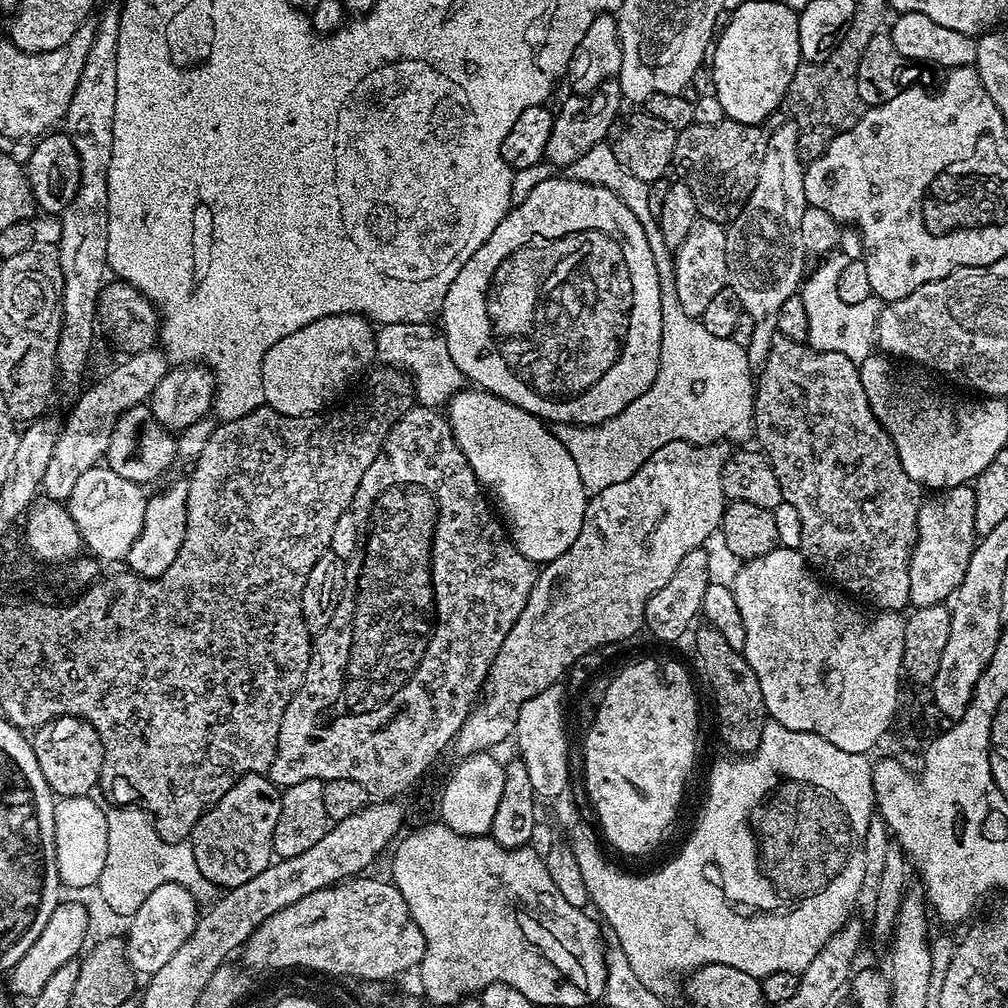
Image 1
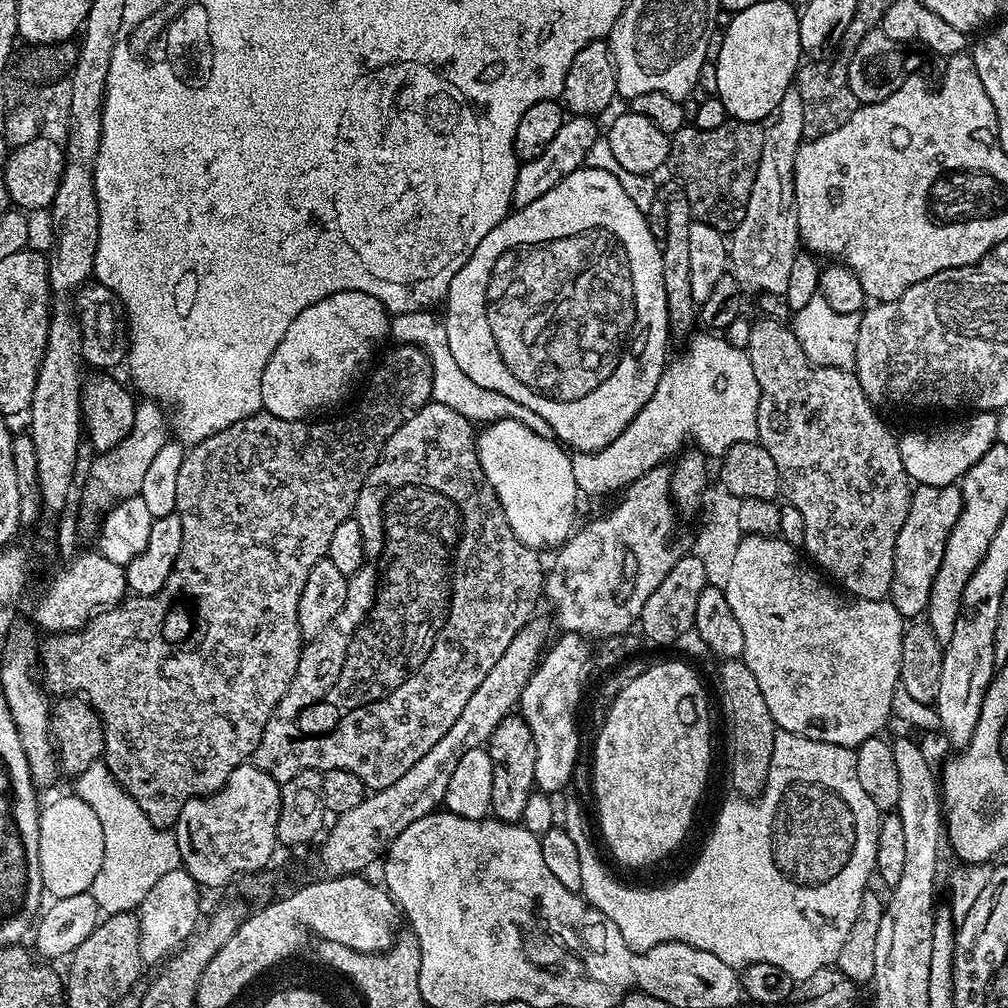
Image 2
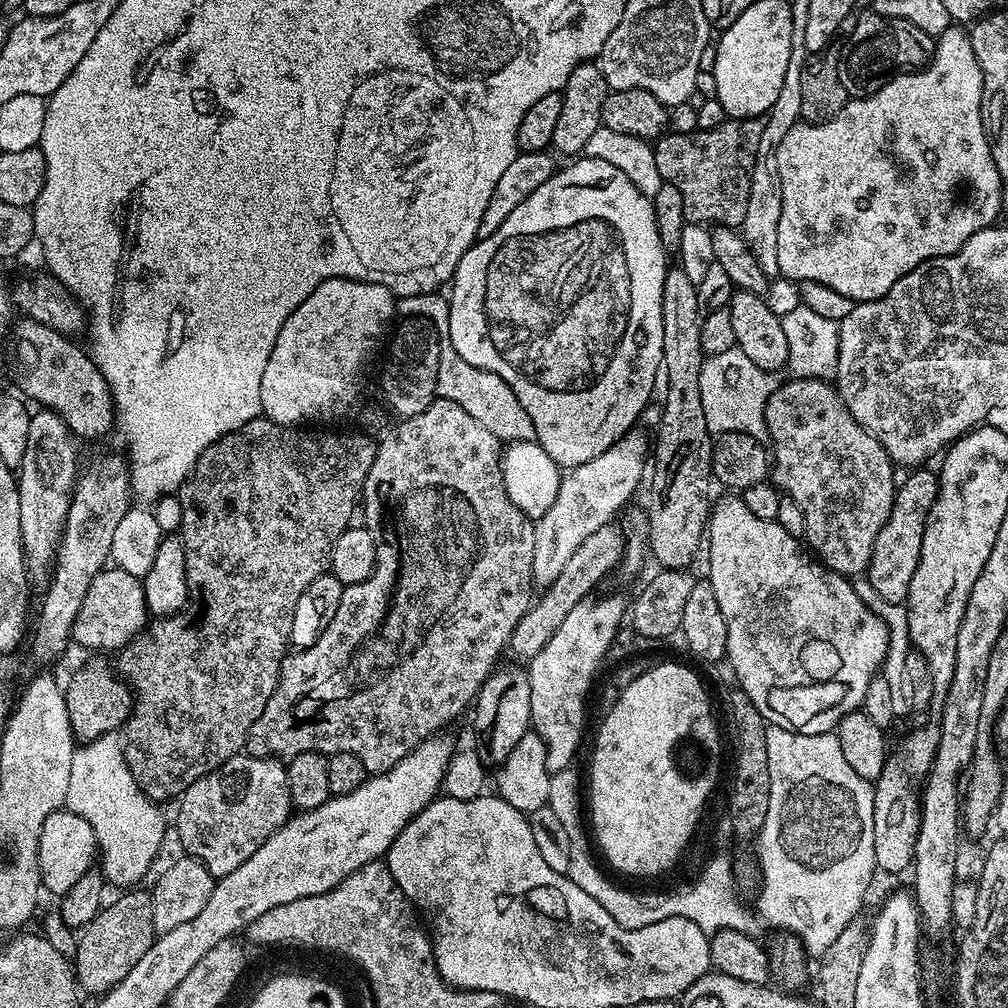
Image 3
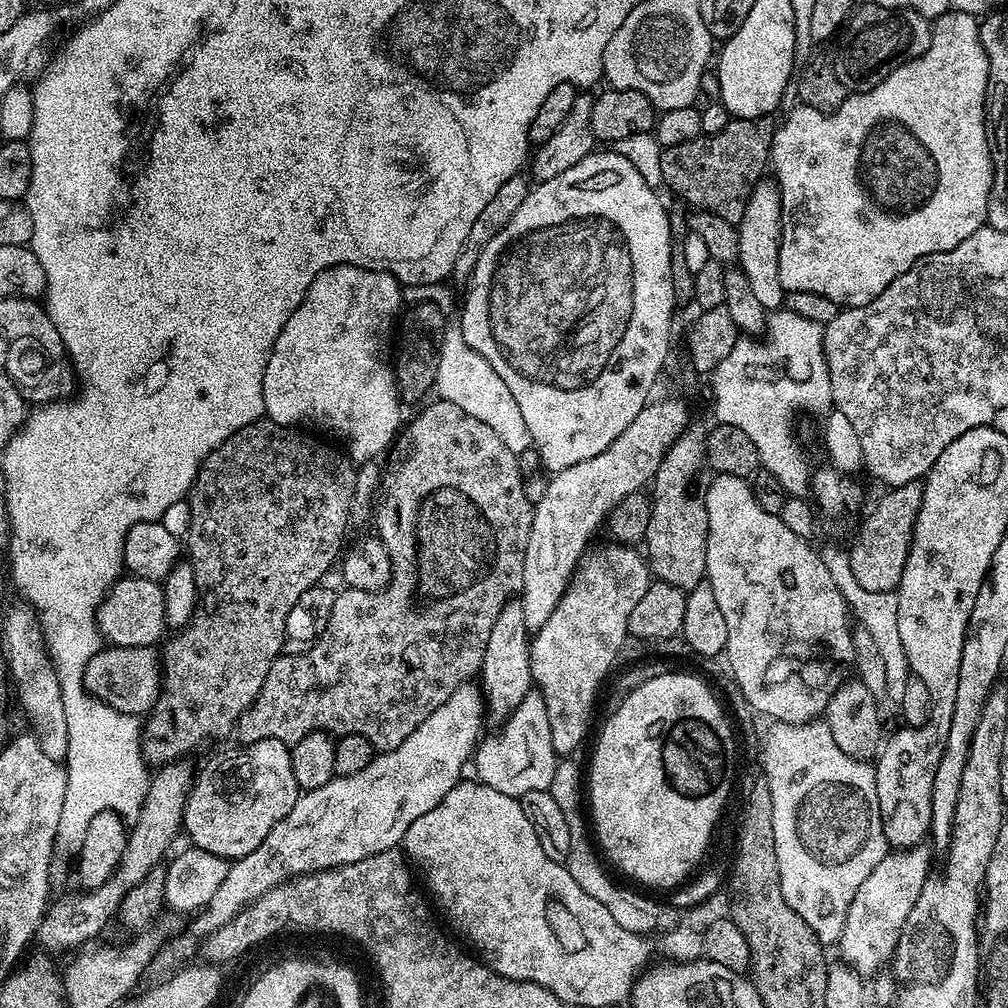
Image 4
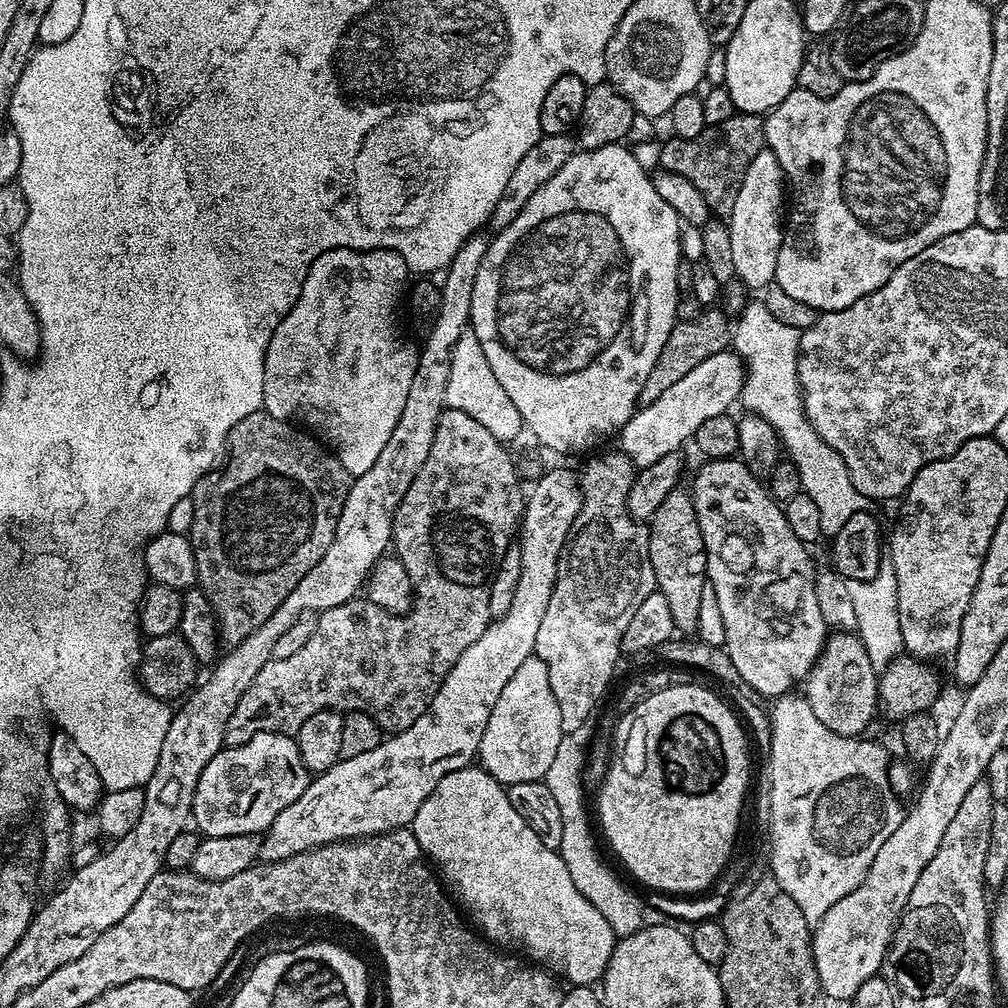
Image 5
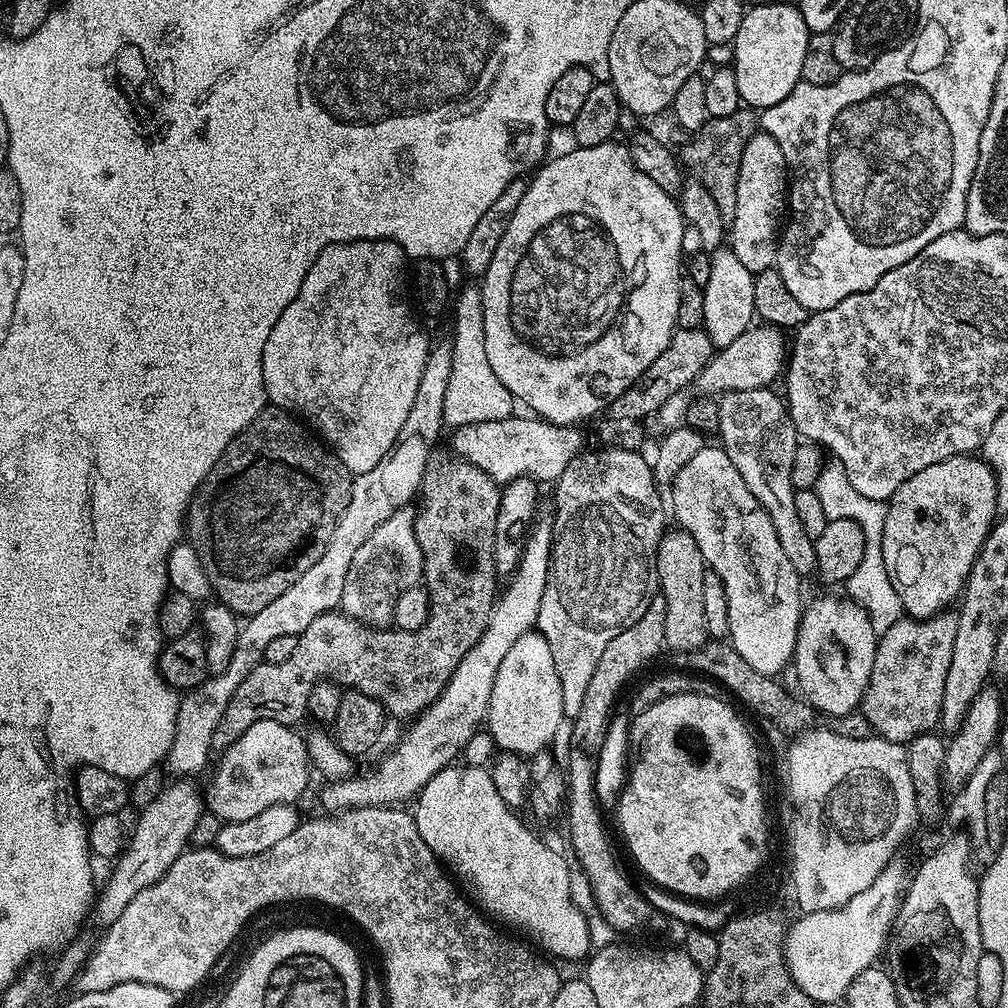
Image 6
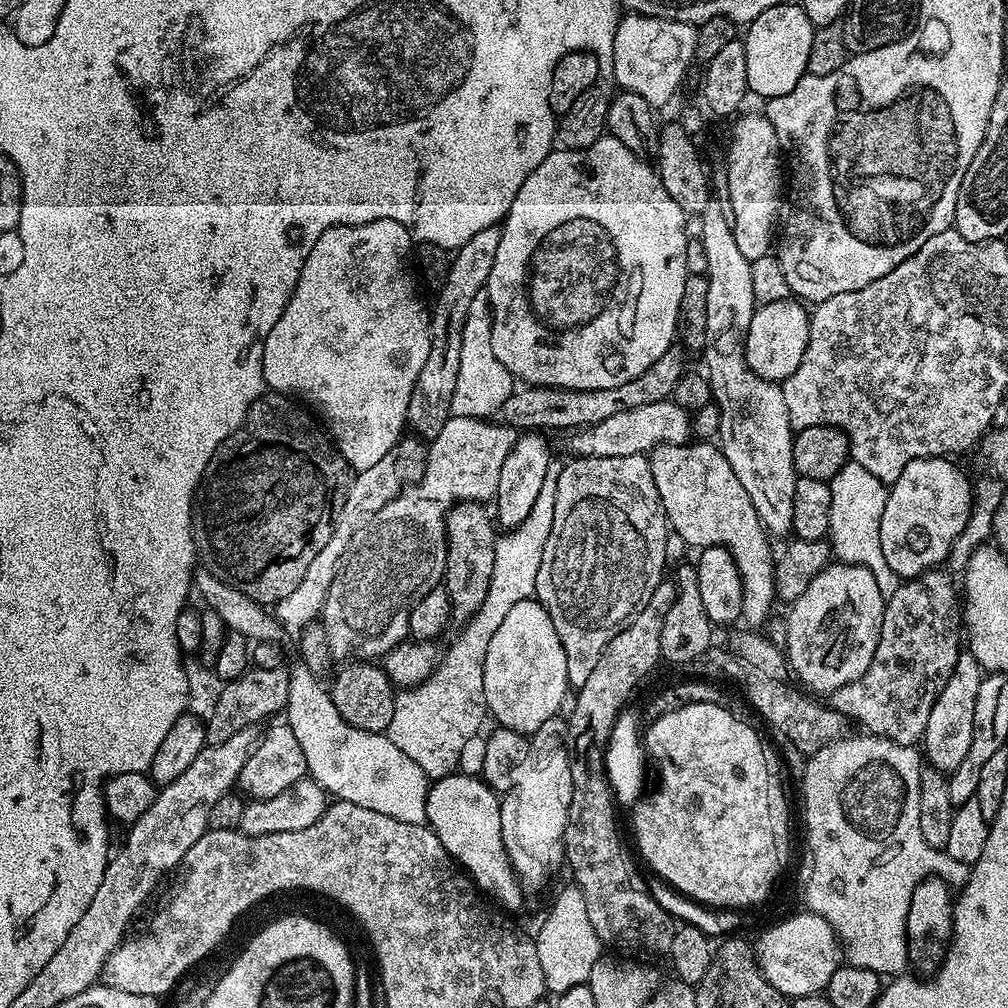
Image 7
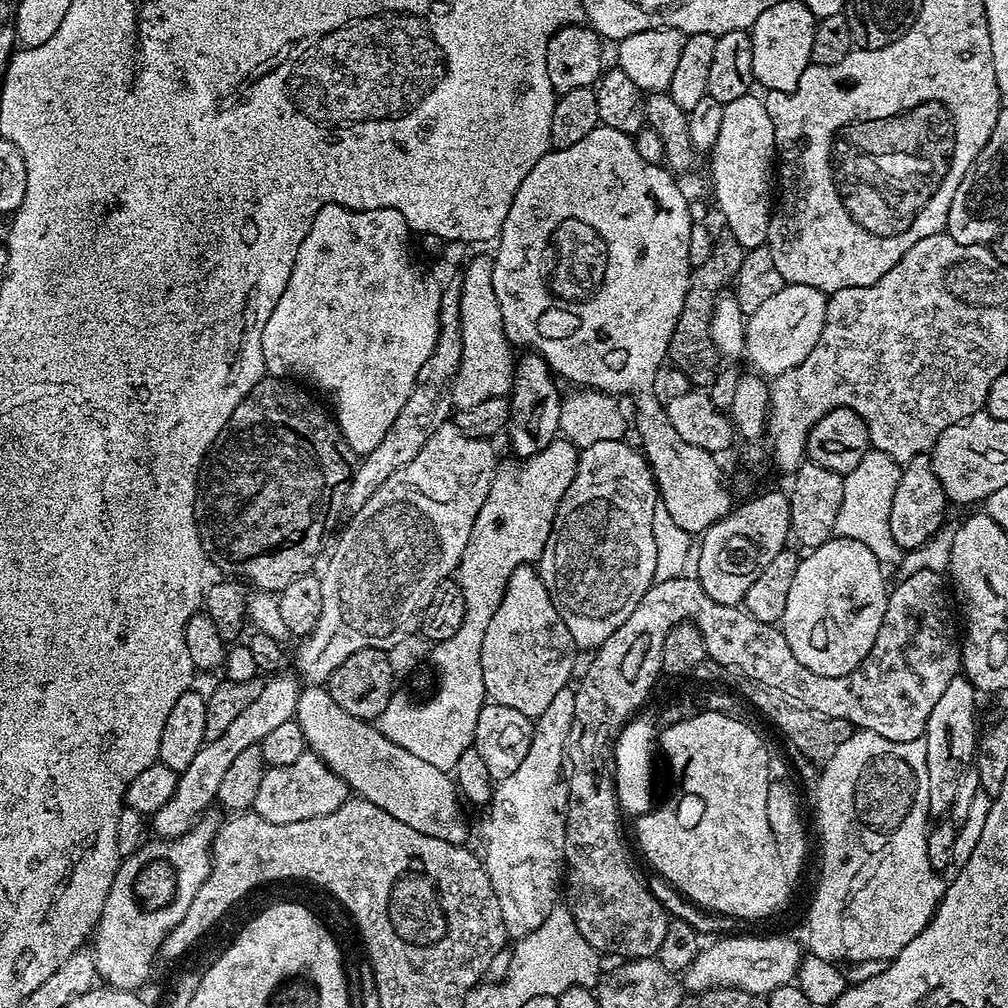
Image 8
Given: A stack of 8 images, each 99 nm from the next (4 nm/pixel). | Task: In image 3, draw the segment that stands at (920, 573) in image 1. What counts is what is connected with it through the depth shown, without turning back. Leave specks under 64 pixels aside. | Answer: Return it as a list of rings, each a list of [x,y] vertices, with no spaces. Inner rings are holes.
[[[924,470],[913,471],[916,473],[905,484],[901,483],[897,487],[892,513],[882,526],[882,530],[878,530],[878,536],[874,538],[872,557],[868,560],[866,569],[867,587],[873,588],[883,600],[888,600],[892,604],[904,604],[907,601],[910,578],[914,576],[914,570],[918,566],[924,526],[928,513],[932,511],[932,503],[936,501],[937,473],[920,471]]]

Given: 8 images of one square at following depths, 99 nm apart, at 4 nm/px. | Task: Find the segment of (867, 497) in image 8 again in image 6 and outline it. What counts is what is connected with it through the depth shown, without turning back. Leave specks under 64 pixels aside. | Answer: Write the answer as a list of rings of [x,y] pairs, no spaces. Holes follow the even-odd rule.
[[[835,459],[827,465],[826,471],[818,474],[818,482],[814,491],[818,498],[822,498],[822,510],[826,510],[829,520],[838,518],[850,518],[856,520],[858,526],[862,526],[862,534],[866,538],[866,550],[858,570],[850,574],[846,582],[847,595],[850,599],[862,606],[870,618],[870,626],[877,634],[890,630],[894,622],[900,620],[905,615],[904,603],[898,598],[898,590],[890,586],[890,574],[886,574],[886,562],[882,558],[882,538],[886,530],[886,514],[888,504],[882,500],[874,498],[862,498],[854,486],[850,486],[850,478],[844,469],[844,463]]]

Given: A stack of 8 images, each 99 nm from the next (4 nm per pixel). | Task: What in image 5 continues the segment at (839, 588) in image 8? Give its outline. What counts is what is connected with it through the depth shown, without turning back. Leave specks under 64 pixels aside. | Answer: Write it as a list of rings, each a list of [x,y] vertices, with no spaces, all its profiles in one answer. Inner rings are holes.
[[[833,631],[809,670],[802,692],[810,702],[810,710],[814,710],[826,730],[839,736],[863,737],[866,726],[878,716],[878,674],[870,666],[868,648],[862,646],[859,636]]]

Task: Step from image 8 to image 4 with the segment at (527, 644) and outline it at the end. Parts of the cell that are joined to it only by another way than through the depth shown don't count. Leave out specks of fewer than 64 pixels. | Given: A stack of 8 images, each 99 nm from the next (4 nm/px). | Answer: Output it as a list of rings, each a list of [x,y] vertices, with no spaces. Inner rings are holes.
[[[539,691],[528,692],[496,729],[493,736],[485,735],[479,741],[474,753],[479,783],[517,798],[530,794],[530,790],[549,791],[558,757],[554,742],[550,742],[550,718],[546,718],[546,702]]]

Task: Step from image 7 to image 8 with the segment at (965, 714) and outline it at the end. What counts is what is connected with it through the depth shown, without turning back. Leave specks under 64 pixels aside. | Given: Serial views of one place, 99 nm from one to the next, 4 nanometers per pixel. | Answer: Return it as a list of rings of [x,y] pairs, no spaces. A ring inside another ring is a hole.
[[[959,674],[938,697],[934,710],[930,710],[930,718],[926,722],[922,737],[926,746],[926,783],[930,790],[929,817],[944,818],[949,815],[959,779],[965,771],[973,767],[978,743],[976,696],[978,697],[978,689],[971,684],[967,676]]]

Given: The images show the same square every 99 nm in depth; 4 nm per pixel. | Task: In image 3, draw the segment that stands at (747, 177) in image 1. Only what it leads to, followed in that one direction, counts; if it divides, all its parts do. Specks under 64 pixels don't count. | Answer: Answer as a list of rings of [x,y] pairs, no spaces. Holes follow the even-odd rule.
[[[758,116],[747,120],[726,118],[714,130],[665,134],[655,141],[654,166],[658,166],[664,183],[674,185],[682,194],[687,223],[735,229],[743,225],[763,129],[764,120]]]

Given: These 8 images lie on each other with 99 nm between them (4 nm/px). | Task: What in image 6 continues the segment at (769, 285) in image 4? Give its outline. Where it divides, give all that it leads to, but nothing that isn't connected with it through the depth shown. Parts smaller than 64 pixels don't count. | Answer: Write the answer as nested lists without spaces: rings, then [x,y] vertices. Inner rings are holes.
[[[756,131],[754,138],[746,142],[746,150],[742,154],[742,166],[738,170],[736,187],[738,206],[736,217],[730,226],[732,252],[753,273],[775,265],[776,245],[782,232],[782,217],[786,212],[786,197],[789,192],[790,173],[782,154],[782,146],[778,146],[778,142],[774,142],[768,132]]]

